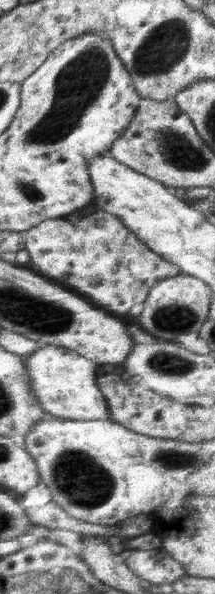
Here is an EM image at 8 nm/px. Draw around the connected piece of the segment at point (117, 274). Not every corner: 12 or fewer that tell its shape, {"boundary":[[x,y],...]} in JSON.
{"boundary":[[89,202],[23,232],[38,274],[110,314],[180,268]]}

